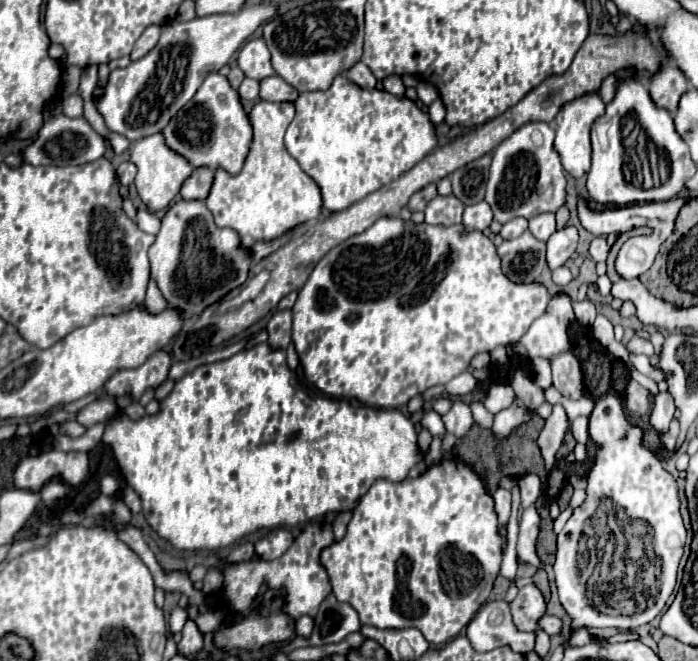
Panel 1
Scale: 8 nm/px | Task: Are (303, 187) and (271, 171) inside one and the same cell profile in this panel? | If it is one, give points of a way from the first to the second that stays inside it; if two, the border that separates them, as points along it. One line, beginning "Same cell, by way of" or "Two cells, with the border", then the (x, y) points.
Same cell, by way of (296, 179)

